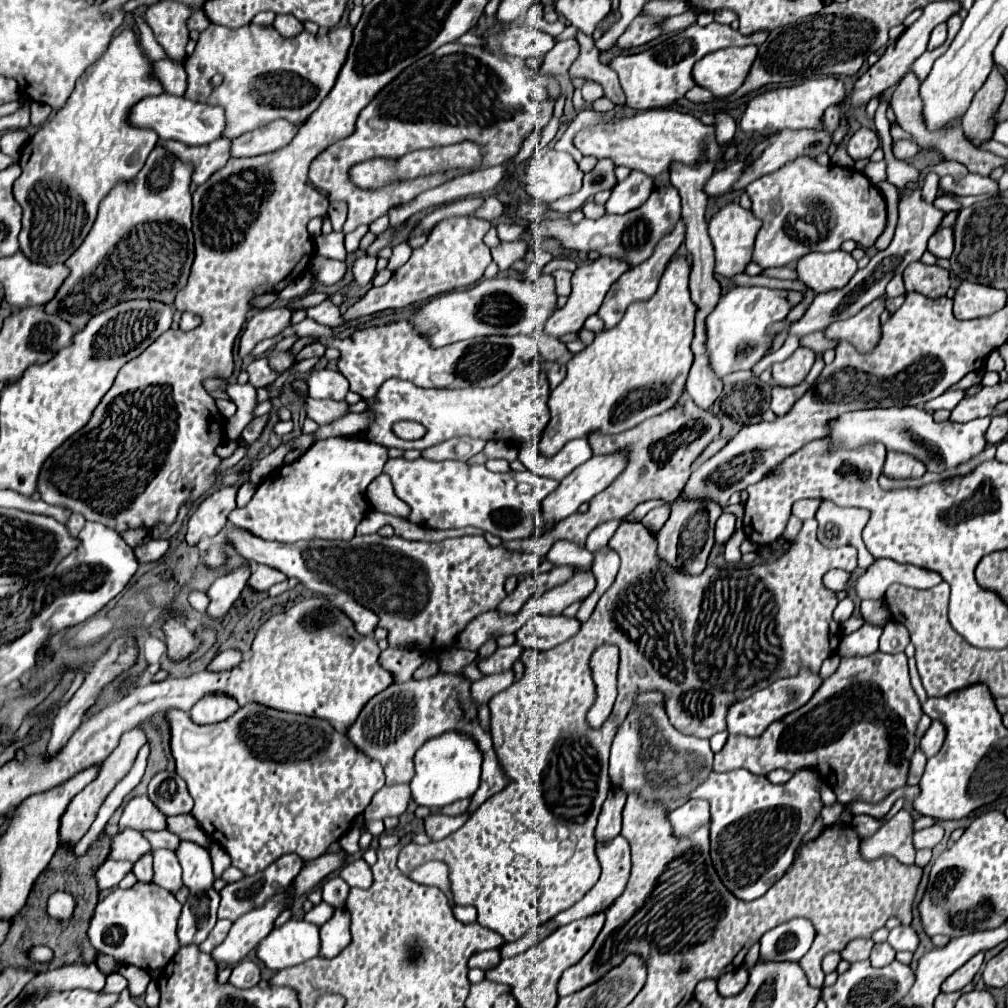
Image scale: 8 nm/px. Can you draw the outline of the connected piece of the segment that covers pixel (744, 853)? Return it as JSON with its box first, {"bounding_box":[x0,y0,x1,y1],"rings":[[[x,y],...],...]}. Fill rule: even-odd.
{"bounding_box":[668,770,822,902],"rings":[[[730,770],[724,774],[712,772],[700,786],[696,786],[690,794],[683,798],[671,801],[668,804],[669,811],[682,806],[691,798],[706,798],[710,802],[712,812],[712,824],[710,824],[710,840],[712,840],[712,864],[722,880],[722,884],[744,902],[760,898],[768,888],[778,882],[784,872],[792,866],[794,852],[802,842],[802,836],[806,830],[810,830],[810,824],[820,814],[820,792],[818,786],[822,784],[822,778],[814,770],[802,770],[796,772],[794,778],[786,784],[770,784],[768,778],[756,776],[748,770]]]}

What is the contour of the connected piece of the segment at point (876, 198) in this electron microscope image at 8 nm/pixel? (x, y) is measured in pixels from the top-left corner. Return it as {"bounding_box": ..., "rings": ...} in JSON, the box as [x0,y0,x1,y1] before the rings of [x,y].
{"bounding_box":[746,156,888,268],"rings":[[[798,156],[796,160],[782,166],[782,170],[772,172],[768,176],[762,176],[760,180],[752,182],[750,190],[746,190],[752,212],[762,218],[762,228],[756,236],[754,244],[754,262],[762,268],[774,268],[774,266],[786,266],[810,252],[832,252],[838,250],[844,240],[854,240],[860,248],[870,248],[876,244],[880,234],[884,232],[888,224],[886,214],[886,200],[882,192],[862,176],[862,172],[854,168],[842,168],[842,166],[820,166],[810,156]]]}

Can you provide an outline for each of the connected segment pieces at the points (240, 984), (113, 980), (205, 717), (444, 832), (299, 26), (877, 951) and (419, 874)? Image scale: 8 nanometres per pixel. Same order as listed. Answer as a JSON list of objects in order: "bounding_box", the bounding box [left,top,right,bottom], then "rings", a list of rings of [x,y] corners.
[{"bounding_box":[230,960,260,988],"rings":[[[242,960],[240,964],[234,966],[232,976],[230,976],[230,984],[234,984],[236,988],[252,988],[260,982],[260,968],[250,962],[250,960]]]},{"bounding_box":[104,972,126,994],"rings":[[[112,972],[112,974],[108,974],[108,978],[106,978],[106,986],[104,986],[104,992],[108,992],[108,994],[120,994],[124,988],[126,988],[126,978],[124,976],[120,976],[118,972]]]},{"bounding_box":[190,696,238,724],"rings":[[[208,696],[206,700],[200,700],[190,710],[190,720],[194,724],[216,724],[222,720],[228,720],[238,710],[238,704],[234,700],[226,700],[226,696]]]},{"bounding_box":[424,814,468,842],"rings":[[[432,814],[424,820],[424,826],[426,826],[428,838],[432,842],[438,842],[438,840],[446,838],[448,834],[452,834],[454,830],[458,830],[466,820],[468,820],[468,814],[462,814],[462,816],[456,816],[456,818],[444,818],[444,816]]]},{"bounding_box":[274,16,304,36],"rings":[[[276,16],[274,28],[282,34],[282,36],[298,36],[304,30],[304,24],[300,20],[296,20],[294,16]]]},{"bounding_box":[870,942,894,968],"rings":[[[882,942],[882,944],[874,944],[872,948],[872,954],[870,954],[870,962],[874,968],[882,968],[886,964],[890,964],[894,960],[894,948],[890,948],[888,942]]]},{"bounding_box":[408,862,448,892],"rings":[[[426,862],[418,868],[414,868],[408,874],[408,878],[418,884],[438,886],[440,890],[448,892],[448,872],[446,872],[446,864],[442,864],[442,862]]]}]

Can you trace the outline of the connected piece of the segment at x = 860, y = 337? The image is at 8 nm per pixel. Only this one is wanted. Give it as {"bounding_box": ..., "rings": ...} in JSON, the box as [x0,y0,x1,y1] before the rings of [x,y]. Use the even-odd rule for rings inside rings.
{"bounding_box":[826,298,884,352],"rings":[[[882,298],[874,300],[866,308],[862,308],[854,318],[834,322],[826,328],[826,336],[838,342],[846,340],[854,344],[860,352],[870,352],[880,340],[880,314],[884,312]]]}

